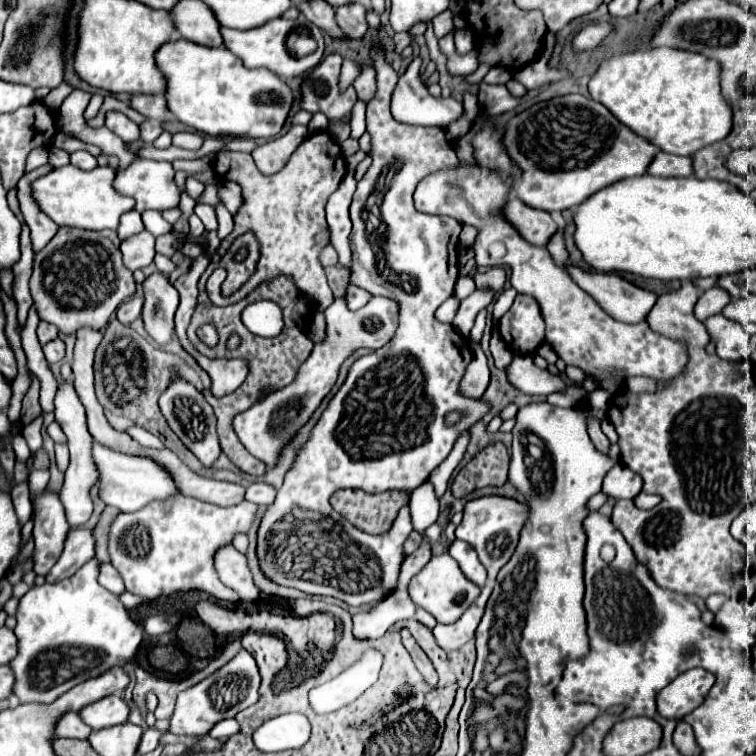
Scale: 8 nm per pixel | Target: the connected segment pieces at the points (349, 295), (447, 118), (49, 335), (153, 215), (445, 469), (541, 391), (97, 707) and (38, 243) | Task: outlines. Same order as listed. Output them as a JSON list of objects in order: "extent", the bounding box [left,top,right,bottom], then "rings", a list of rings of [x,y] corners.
[{"extent":[343,287,371,311],"rings":[[[347,287],[345,289],[345,293],[343,293],[343,299],[345,299],[345,303],[347,303],[347,307],[351,309],[351,311],[355,311],[355,309],[359,309],[359,307],[363,307],[369,299],[371,299],[371,293],[367,293],[367,291],[363,291],[363,289],[357,289],[357,287]]]},{"extent":[391,57,463,127],"rings":[[[415,57],[409,67],[405,69],[403,75],[399,75],[399,81],[395,85],[395,93],[391,95],[391,113],[393,119],[405,125],[437,125],[437,127],[447,127],[451,121],[459,119],[463,115],[463,105],[455,99],[445,99],[445,97],[433,97],[429,95],[427,87],[421,83],[419,75],[421,59]]]},{"extent":[37,321,57,343],"rings":[[[39,321],[39,327],[37,327],[37,339],[39,339],[39,343],[47,343],[47,341],[51,341],[55,337],[57,337],[55,325],[47,325],[47,321]]]},{"extent":[141,211,173,237],"rings":[[[145,211],[145,213],[141,213],[141,219],[143,219],[145,229],[147,229],[151,235],[155,235],[155,237],[159,237],[159,235],[163,235],[163,233],[169,233],[169,231],[173,229],[173,227],[161,217],[159,211]]]},{"extent":[429,431,469,497],"rings":[[[465,431],[465,433],[459,437],[459,441],[455,443],[453,451],[449,453],[449,457],[431,473],[429,481],[433,483],[437,497],[443,497],[443,493],[445,493],[445,489],[447,489],[447,483],[449,483],[449,477],[451,477],[451,473],[455,471],[455,467],[459,465],[459,461],[463,459],[467,445],[469,445],[469,431]]]},{"extent":[507,353,569,395],"rings":[[[513,353],[513,363],[507,367],[509,381],[521,389],[527,395],[551,395],[565,391],[569,387],[567,381],[561,381],[561,377],[539,369],[529,355]]]},{"extent":[77,693,129,729],"rings":[[[113,693],[109,697],[103,697],[87,707],[83,707],[77,715],[91,729],[103,729],[103,727],[125,723],[129,709],[127,709],[127,703],[117,693]]]},{"extent":[17,165,57,253],"rings":[[[43,165],[43,167],[37,167],[35,171],[27,173],[23,179],[19,179],[17,183],[17,198],[19,201],[20,210],[23,214],[24,221],[29,225],[31,229],[31,243],[33,243],[33,253],[39,253],[49,241],[51,237],[57,233],[57,225],[45,217],[45,213],[39,211],[39,205],[33,201],[31,197],[31,191],[29,191],[29,183],[35,179],[35,177],[41,177],[43,173],[51,171],[49,165]]]}]

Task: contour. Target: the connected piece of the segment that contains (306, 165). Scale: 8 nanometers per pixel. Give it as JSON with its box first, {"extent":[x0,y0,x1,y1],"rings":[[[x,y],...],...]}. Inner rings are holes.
{"extent":[207,131,347,311],"rings":[[[321,131],[309,135],[291,155],[287,165],[275,175],[263,175],[249,153],[221,151],[215,157],[215,173],[223,181],[235,181],[241,187],[243,205],[233,215],[235,227],[229,239],[223,239],[217,247],[217,255],[223,256],[233,239],[245,231],[253,231],[259,239],[261,257],[249,281],[229,297],[221,295],[221,283],[227,277],[225,269],[215,269],[207,281],[207,295],[216,306],[234,304],[255,291],[259,285],[269,283],[277,275],[289,275],[295,285],[319,305],[319,311],[333,303],[333,293],[327,285],[323,267],[319,263],[319,251],[329,243],[329,227],[325,221],[325,205],[329,195],[339,187],[347,173],[345,159],[339,143],[331,133]]]}

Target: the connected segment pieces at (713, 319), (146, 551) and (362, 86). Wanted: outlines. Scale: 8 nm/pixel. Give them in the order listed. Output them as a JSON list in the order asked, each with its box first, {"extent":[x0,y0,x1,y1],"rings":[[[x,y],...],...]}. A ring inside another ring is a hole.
[{"extent":[703,315,753,361],"rings":[[[711,315],[703,321],[711,341],[715,343],[715,353],[721,359],[729,361],[747,361],[751,359],[753,347],[749,343],[749,333],[737,321],[727,321],[727,317]]]},{"extent":[109,495,257,601],"rings":[[[185,495],[167,497],[167,501],[153,501],[151,505],[135,511],[135,513],[119,513],[109,529],[109,557],[113,567],[119,571],[125,589],[133,595],[141,595],[147,599],[155,599],[159,595],[171,595],[177,591],[205,591],[207,595],[221,601],[237,601],[239,595],[233,593],[219,581],[219,575],[213,567],[215,551],[231,543],[233,533],[247,533],[251,521],[255,519],[257,505],[249,501],[241,501],[233,507],[217,507],[211,503],[203,503],[199,499],[187,499]]]},{"extent":[353,63,375,101],"rings":[[[363,63],[359,77],[353,81],[353,87],[355,87],[359,99],[369,101],[375,95],[375,69],[369,67],[367,63]]]}]

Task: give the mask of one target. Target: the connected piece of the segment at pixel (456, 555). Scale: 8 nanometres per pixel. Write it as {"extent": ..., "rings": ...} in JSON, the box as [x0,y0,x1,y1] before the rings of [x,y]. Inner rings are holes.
{"extent":[449,539,487,587],"rings":[[[457,539],[457,541],[449,547],[449,555],[459,563],[461,571],[465,573],[465,577],[467,577],[469,581],[473,581],[473,583],[479,585],[479,587],[485,585],[485,581],[487,581],[487,571],[483,569],[483,565],[481,565],[481,561],[477,559],[477,553],[473,551],[471,545],[467,545],[467,543],[463,543],[463,541]]]}

